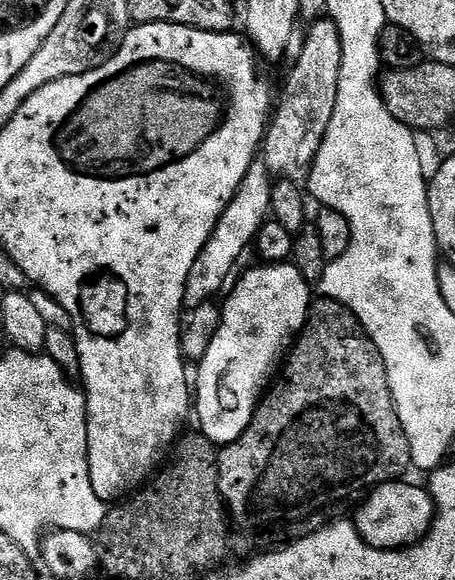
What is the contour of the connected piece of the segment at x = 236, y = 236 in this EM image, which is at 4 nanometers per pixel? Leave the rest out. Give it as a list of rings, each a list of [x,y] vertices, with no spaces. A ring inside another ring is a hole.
[[[263,161],[253,162],[234,200],[230,200],[230,204],[222,212],[210,240],[206,240],[206,248],[202,248],[198,260],[194,260],[194,268],[190,268],[190,276],[186,280],[186,292],[184,293],[185,307],[213,301],[219,295],[230,268],[237,263],[238,256],[247,245],[255,243],[256,234],[262,228],[262,224],[269,221],[273,185],[273,177],[268,173]]]

